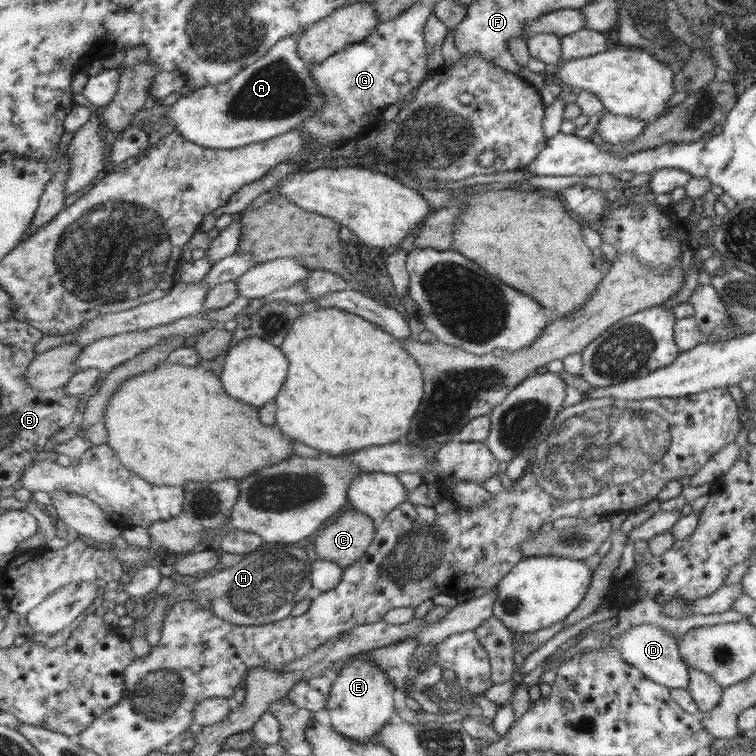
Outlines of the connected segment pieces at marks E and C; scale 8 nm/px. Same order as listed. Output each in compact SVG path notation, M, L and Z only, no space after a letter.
M360 653L342 668L334 680L327 706L331 724L341 734L360 743L375 743L383 726L397 717L393 700L395 690L397 688L394 680L373 659Z
M355 508L345 511L322 528L322 533L316 537L317 550L314 553L319 555L321 559L337 563L344 569L351 567L367 554L367 550L373 544L377 523L378 521L374 520L371 515L366 515Z

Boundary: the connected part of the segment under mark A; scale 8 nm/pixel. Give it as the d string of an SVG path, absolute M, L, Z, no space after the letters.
M298 36L280 40L255 64L239 72L234 78L219 85L207 85L183 95L171 106L158 108L157 116L168 116L175 121L174 131L191 142L207 148L234 149L254 142L269 141L270 138L291 132L299 124L315 116L326 105L326 96L311 75L311 67L298 53Z

